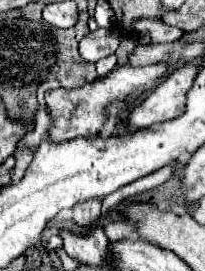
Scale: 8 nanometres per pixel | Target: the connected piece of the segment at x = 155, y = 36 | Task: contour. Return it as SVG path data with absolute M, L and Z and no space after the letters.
M139 19L135 23L137 32L148 31L153 43L170 43L179 40L183 31L177 27L169 26L161 21L152 21L150 19Z

